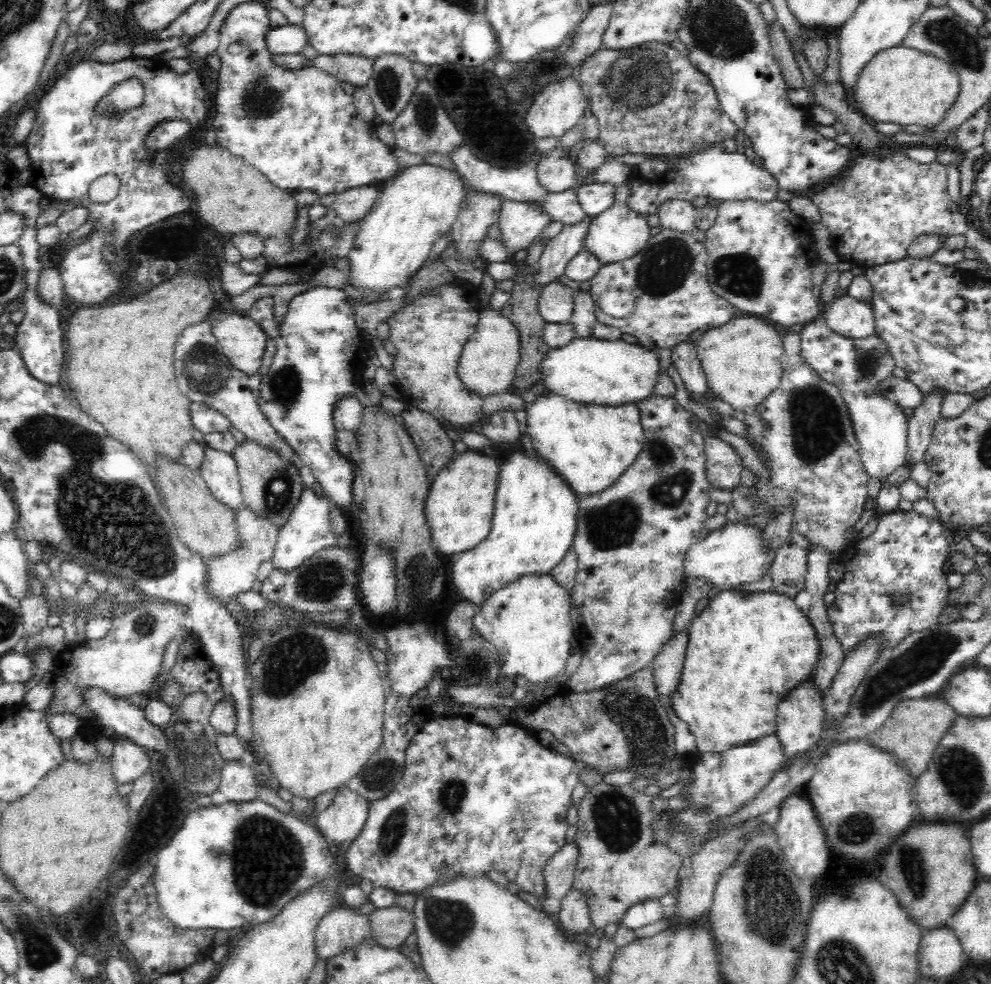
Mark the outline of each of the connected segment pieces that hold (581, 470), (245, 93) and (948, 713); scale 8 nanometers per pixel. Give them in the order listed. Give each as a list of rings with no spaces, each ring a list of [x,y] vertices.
[[[546,391],[527,405],[526,434],[530,436],[533,452],[543,460],[566,486],[579,498],[598,494],[612,486],[618,476],[628,468],[642,452],[645,440],[641,416],[637,403],[601,407],[580,405],[563,396],[548,394]]]
[[[244,1],[243,3],[234,5],[234,7],[230,8],[229,13],[225,16],[221,24],[219,46],[216,54],[222,60],[222,68],[219,71],[219,85],[218,91],[216,92],[216,116],[214,116],[214,121],[212,122],[214,131],[217,134],[218,144],[224,146],[224,148],[228,148],[234,156],[244,158],[254,168],[260,168],[258,172],[262,172],[272,185],[291,193],[301,190],[312,190],[318,196],[332,194],[332,192],[338,195],[352,188],[377,186],[382,181],[396,177],[397,173],[401,170],[398,166],[398,161],[396,161],[396,155],[393,153],[393,148],[385,145],[378,139],[376,132],[377,124],[366,123],[359,116],[353,98],[341,88],[339,81],[335,77],[315,67],[310,68],[308,71],[300,72],[286,70],[274,65],[272,55],[268,53],[268,47],[266,47],[266,34],[270,32],[270,29],[270,19],[265,7],[262,3],[256,1]]]
[[[924,698],[900,701],[893,708],[892,716],[866,737],[869,744],[874,744],[883,751],[892,752],[898,760],[902,760],[906,772],[910,772],[912,776],[920,776],[928,768],[938,742],[959,716],[946,701]]]

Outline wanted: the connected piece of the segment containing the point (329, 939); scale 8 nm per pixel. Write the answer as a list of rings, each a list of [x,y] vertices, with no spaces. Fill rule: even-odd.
[[[341,905],[322,917],[315,932],[314,946],[317,960],[328,960],[350,947],[362,943],[366,936],[372,936],[369,917],[360,913],[359,907]]]

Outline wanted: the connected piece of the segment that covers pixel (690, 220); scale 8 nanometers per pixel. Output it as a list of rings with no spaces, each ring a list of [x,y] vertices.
[[[678,199],[662,202],[656,213],[665,229],[688,233],[695,228],[696,210],[690,201]]]

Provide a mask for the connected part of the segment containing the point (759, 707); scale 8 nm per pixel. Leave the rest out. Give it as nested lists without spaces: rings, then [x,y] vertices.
[[[767,586],[716,591],[704,610],[688,626],[687,654],[682,665],[682,686],[672,692],[672,710],[688,722],[696,736],[697,751],[724,752],[776,732],[778,702],[790,690],[811,680],[820,657],[820,643],[810,619],[794,604],[794,599],[774,593]]]

